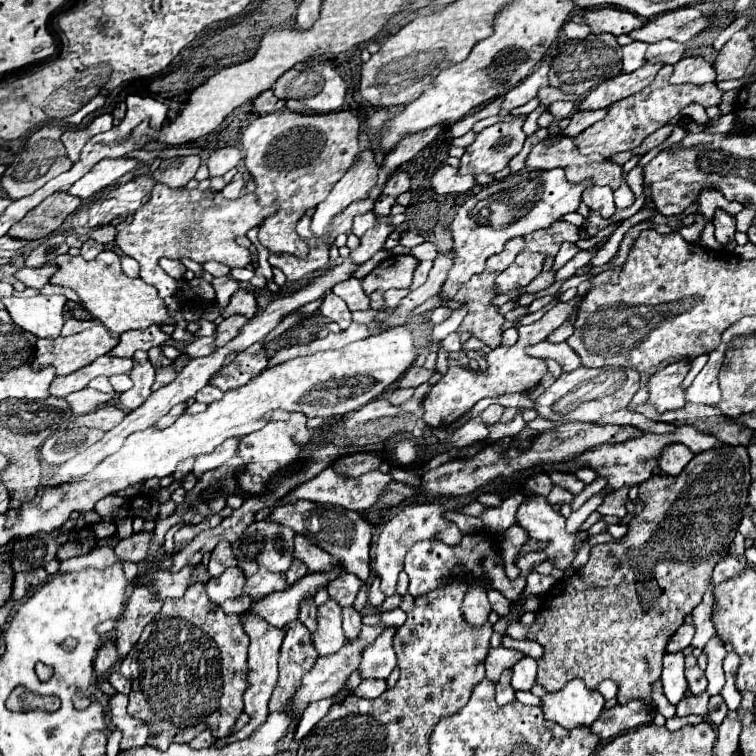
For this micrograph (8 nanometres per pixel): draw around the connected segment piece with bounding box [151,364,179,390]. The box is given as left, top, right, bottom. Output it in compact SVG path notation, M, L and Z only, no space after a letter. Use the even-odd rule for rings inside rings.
M175 364L165 366L165 368L159 368L156 372L155 382L151 389L158 390L161 386L165 386L165 384L173 382L173 380L177 378L177 374L179 374L179 366L175 366Z

